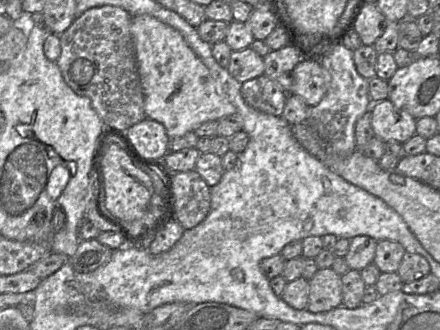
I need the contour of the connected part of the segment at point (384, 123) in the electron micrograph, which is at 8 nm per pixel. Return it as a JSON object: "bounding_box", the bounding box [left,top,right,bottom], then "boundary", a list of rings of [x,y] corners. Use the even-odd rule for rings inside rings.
{"bounding_box":[370,98,416,144],"boundary":[[[388,98],[373,103],[370,112],[374,135],[384,142],[403,144],[416,134],[416,119],[406,110],[396,107]]]}

